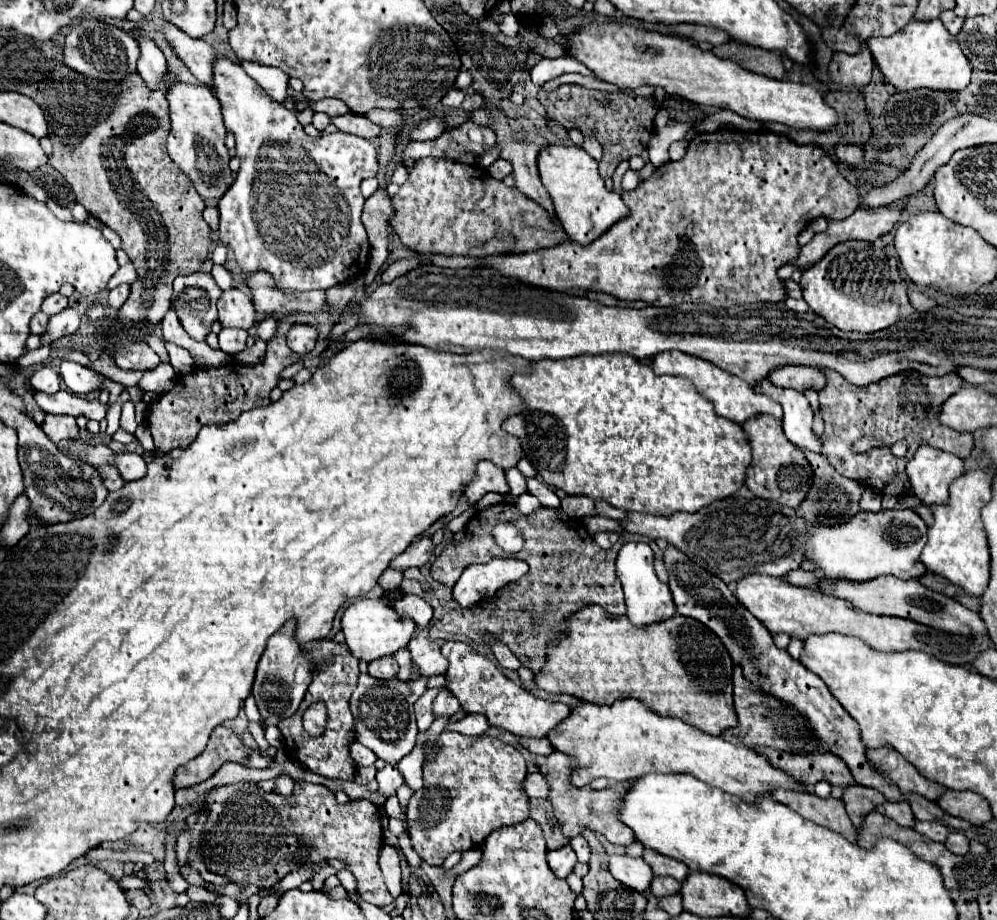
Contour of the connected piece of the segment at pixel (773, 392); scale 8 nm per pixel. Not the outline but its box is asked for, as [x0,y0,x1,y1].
[761,380,823,452]

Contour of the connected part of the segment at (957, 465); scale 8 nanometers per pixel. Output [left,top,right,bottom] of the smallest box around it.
[907,444,963,504]

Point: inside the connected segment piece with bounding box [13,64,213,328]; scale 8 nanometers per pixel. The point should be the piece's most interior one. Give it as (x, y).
(109, 142)

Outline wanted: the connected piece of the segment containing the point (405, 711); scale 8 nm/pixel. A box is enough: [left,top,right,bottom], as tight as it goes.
[351,674,427,764]

